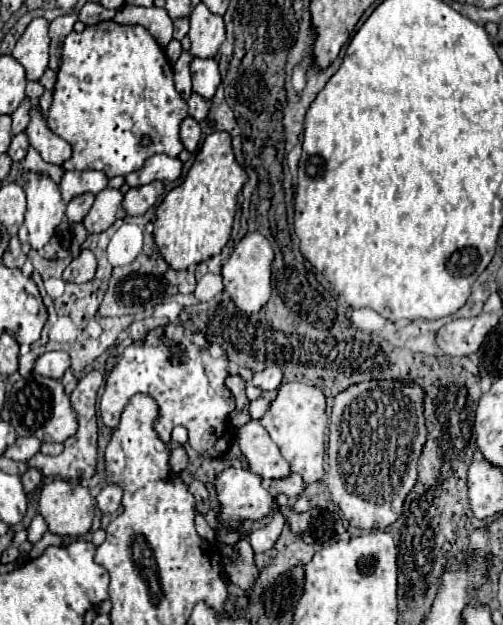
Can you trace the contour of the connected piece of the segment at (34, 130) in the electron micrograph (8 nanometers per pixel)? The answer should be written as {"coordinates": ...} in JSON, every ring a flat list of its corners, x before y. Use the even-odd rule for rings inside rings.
{"coordinates":[[40,82,26,86,26,96,30,100,30,124,26,128,26,136,28,136,28,144,36,148,46,162,60,166,64,160,68,160,68,156,72,156,72,148,66,140,62,140,48,128,46,118,38,108,38,100,42,94,44,88,40,86]]}

